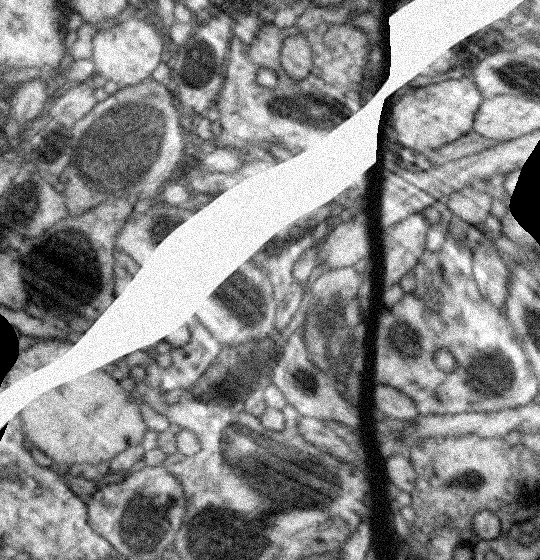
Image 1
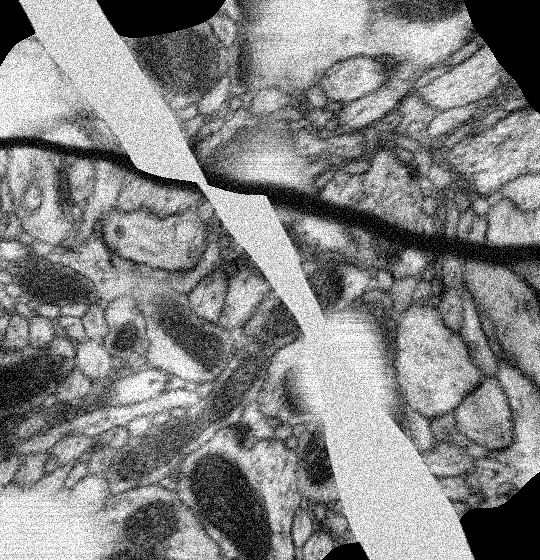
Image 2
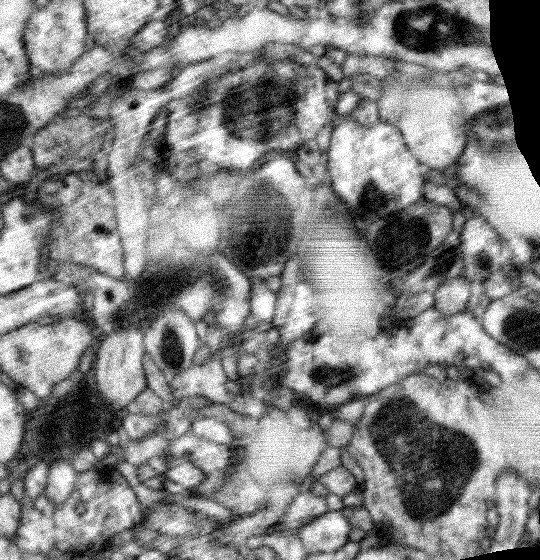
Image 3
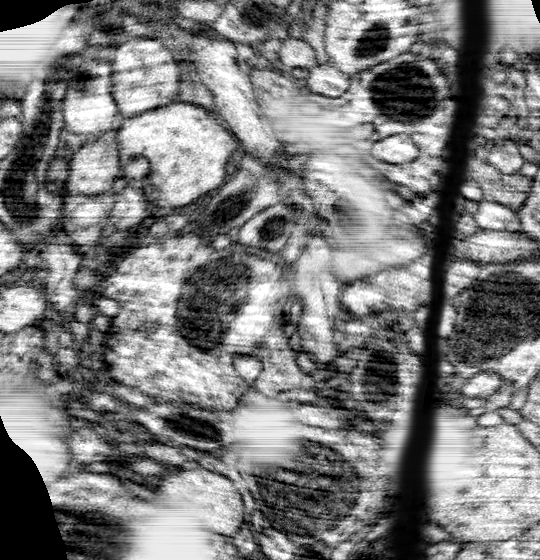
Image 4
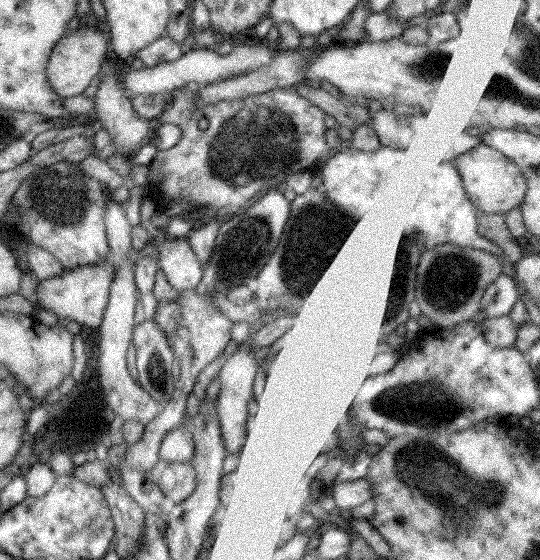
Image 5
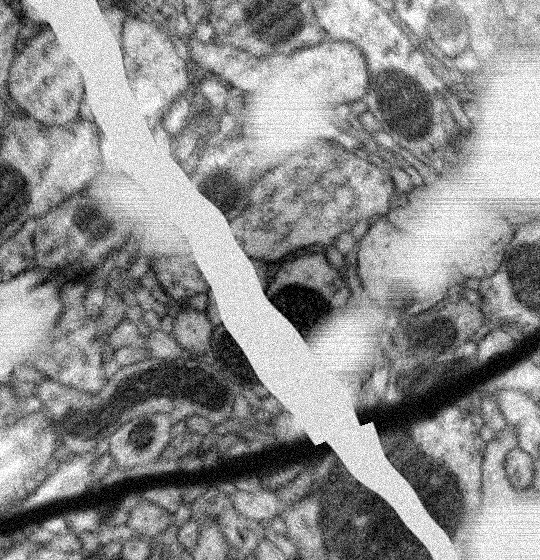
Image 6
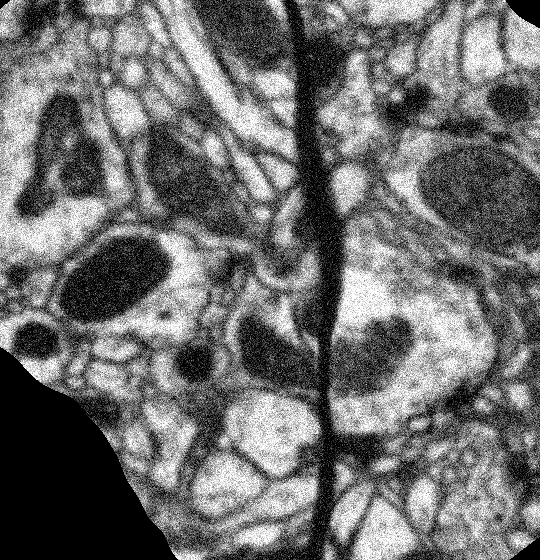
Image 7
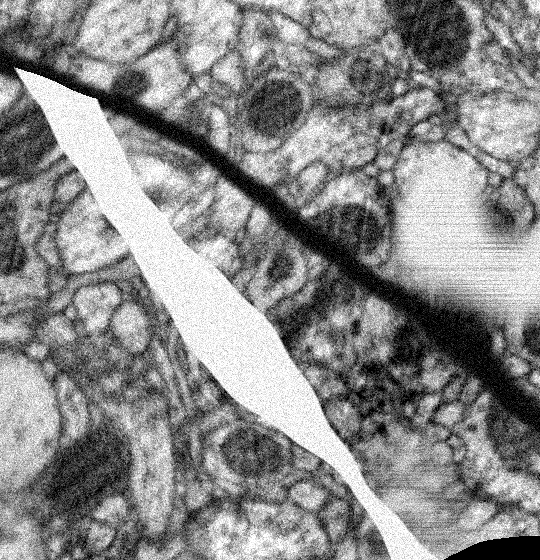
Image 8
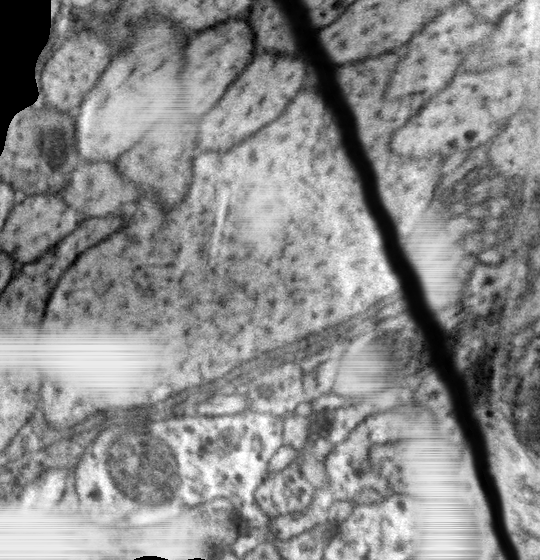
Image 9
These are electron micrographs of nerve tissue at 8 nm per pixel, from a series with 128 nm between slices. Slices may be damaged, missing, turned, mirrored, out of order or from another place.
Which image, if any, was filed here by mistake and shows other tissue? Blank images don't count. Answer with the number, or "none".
9

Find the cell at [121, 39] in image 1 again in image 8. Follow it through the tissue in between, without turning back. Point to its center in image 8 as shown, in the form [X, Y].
[126, 20]

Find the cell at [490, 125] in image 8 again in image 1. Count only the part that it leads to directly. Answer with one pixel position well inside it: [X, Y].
[505, 118]

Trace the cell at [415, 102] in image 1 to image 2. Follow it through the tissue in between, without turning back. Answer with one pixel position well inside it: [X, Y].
[434, 366]

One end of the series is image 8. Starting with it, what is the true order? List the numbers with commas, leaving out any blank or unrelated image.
8, 6, 3, 5, 2, 7, 4, 1

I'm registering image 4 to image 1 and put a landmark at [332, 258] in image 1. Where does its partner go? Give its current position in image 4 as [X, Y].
[328, 286]

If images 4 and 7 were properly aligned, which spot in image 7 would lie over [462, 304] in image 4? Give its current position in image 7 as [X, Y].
[255, 65]

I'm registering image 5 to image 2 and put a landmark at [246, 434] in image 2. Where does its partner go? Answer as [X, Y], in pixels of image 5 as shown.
[396, 353]

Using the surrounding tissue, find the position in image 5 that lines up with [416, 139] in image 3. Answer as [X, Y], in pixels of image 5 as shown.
[468, 188]

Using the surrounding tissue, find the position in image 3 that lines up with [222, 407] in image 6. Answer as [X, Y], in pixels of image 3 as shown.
[236, 304]

